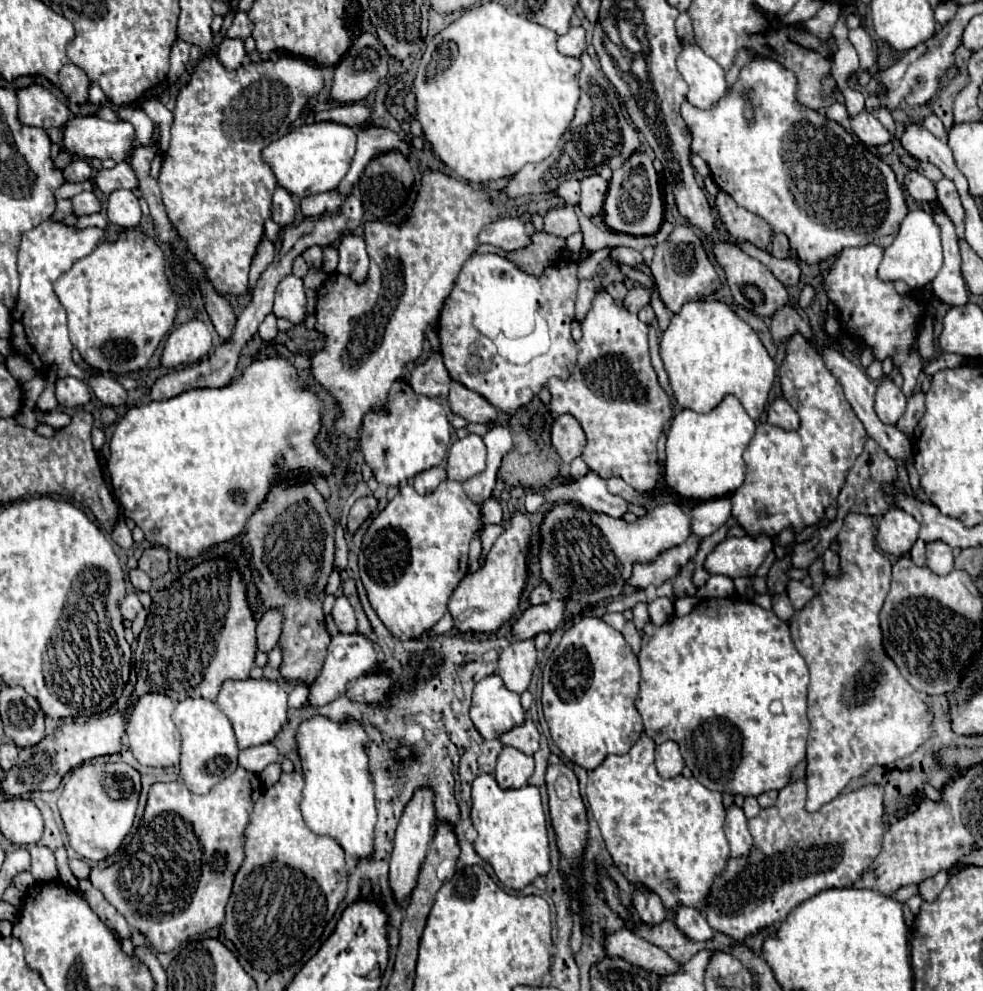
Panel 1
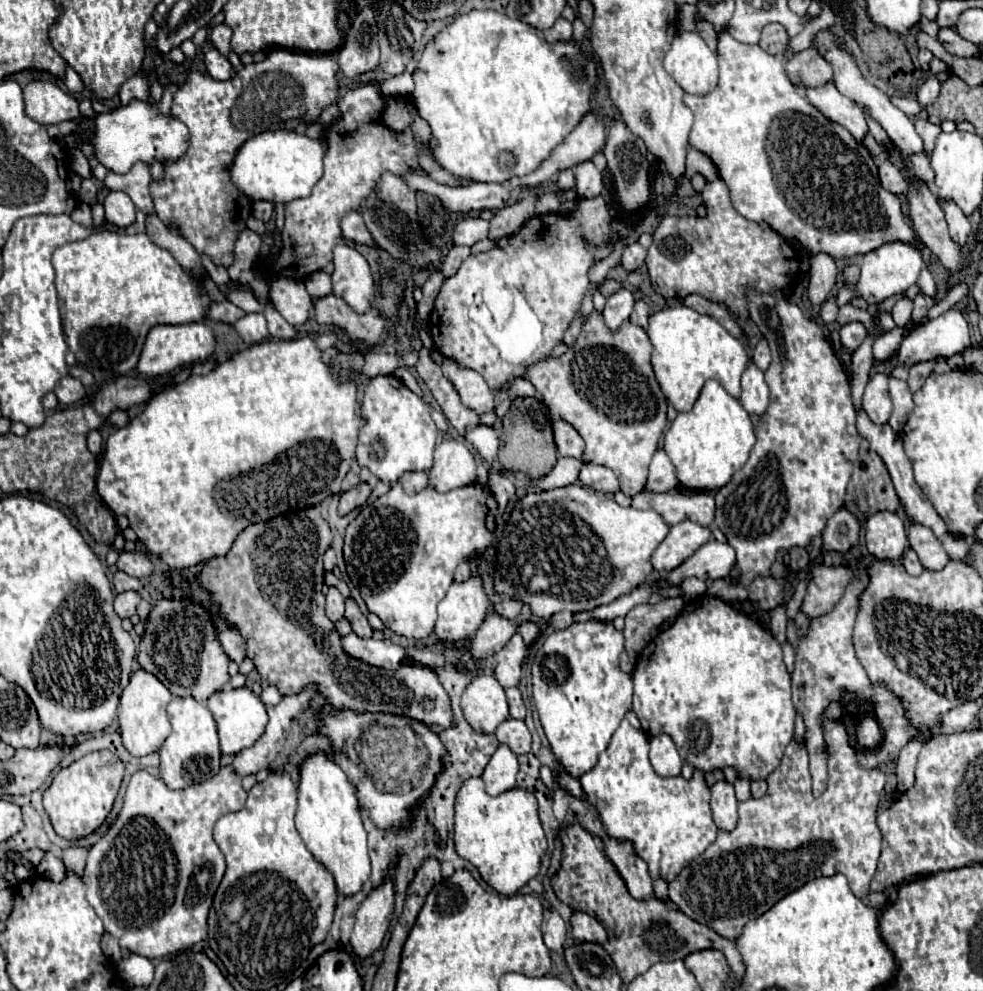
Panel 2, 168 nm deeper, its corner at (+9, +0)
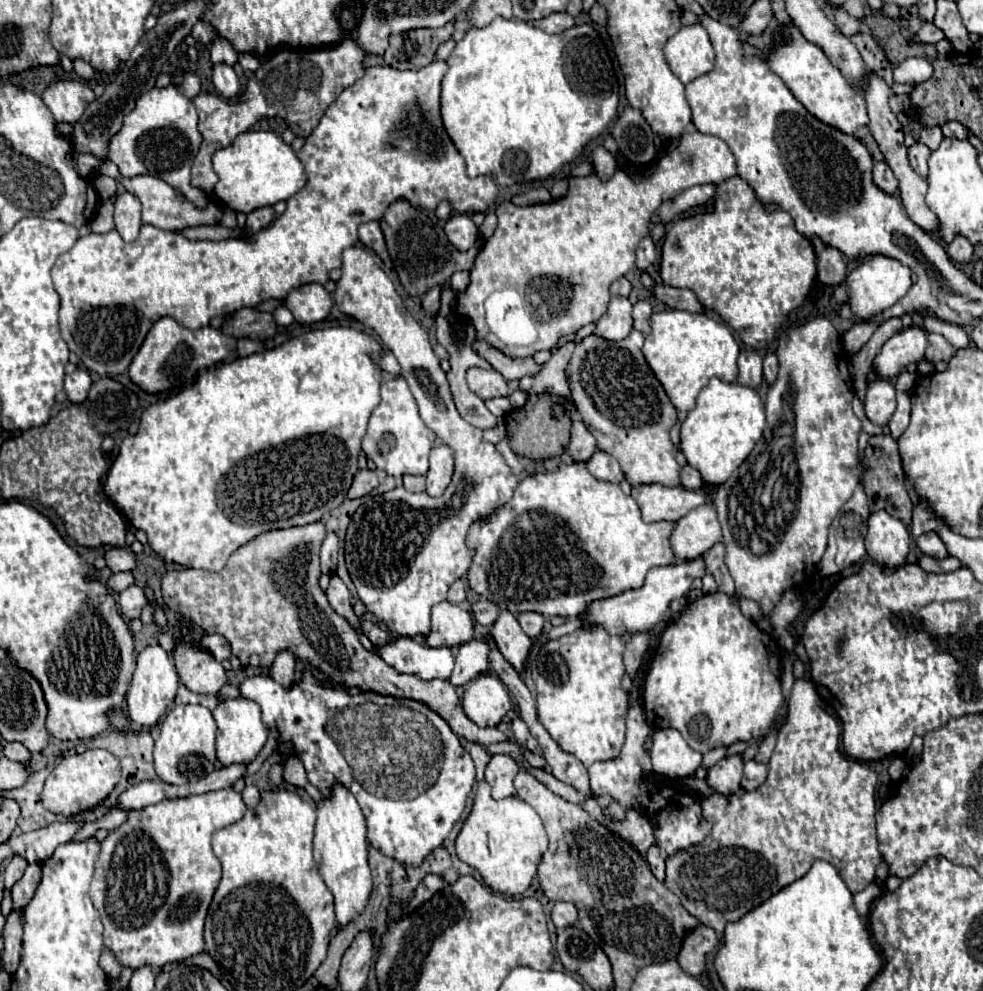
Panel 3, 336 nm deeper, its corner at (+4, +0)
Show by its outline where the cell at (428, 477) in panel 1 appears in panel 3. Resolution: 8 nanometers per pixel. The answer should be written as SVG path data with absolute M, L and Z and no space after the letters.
M405 475L403 477L407 491L425 491L425 477L423 475Z

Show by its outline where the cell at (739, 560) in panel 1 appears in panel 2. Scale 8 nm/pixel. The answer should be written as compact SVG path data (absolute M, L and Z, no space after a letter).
M710 539L692 557L688 557L682 565L664 573L656 581L660 585L672 587L672 585L682 583L688 577L698 577L702 581L720 579L720 577L728 577L734 563L736 563L734 549L728 543L718 543L716 539Z

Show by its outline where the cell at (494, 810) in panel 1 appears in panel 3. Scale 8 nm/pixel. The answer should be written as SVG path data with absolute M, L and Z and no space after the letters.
M479 781L473 809L459 831L455 849L459 859L475 867L481 873L485 885L489 885L495 893L515 897L527 891L533 877L537 875L541 857L547 851L547 835L539 815L523 799L511 795L495 801L491 797L489 783Z

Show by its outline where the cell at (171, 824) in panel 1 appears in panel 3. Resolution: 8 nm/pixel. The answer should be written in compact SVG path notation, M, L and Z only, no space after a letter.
M227 787L201 795L163 799L137 811L131 809L127 811L127 821L109 831L95 863L91 897L105 925L105 947L109 947L125 967L137 969L141 965L151 965L153 971L159 973L165 963L193 957L205 949L203 925L221 879L221 863L211 849L211 835L219 827L239 821L245 809L241 793Z

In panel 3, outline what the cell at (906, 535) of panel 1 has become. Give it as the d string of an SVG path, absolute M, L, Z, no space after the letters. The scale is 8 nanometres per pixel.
M887 511L871 513L865 535L865 547L869 557L885 567L899 567L909 553L909 531L903 521L891 517Z

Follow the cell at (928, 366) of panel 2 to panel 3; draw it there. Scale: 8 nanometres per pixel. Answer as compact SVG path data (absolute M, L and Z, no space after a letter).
M931 333L931 347L927 347L927 355L925 355L925 359L927 359L929 363L949 361L955 353L957 353L957 349L955 349L951 343L947 343L943 335Z

